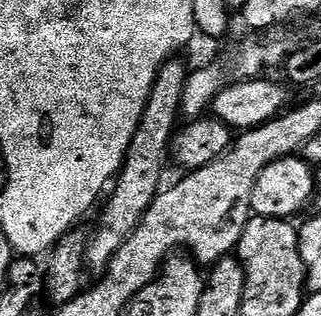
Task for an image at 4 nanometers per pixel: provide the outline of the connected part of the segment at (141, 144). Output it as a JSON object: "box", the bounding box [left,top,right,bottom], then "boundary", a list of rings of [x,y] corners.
{"box":[85,59,190,274],"boundary":[[[171,59],[157,72],[149,102],[131,139],[129,150],[125,152],[125,163],[108,194],[109,202],[108,197],[104,202],[106,205],[101,213],[101,226],[94,231],[93,237],[91,233],[85,247],[85,263],[92,272],[94,269],[94,274],[104,273],[115,251],[119,251],[119,247],[123,247],[125,240],[133,234],[147,207],[151,207],[151,203],[163,188],[161,176],[165,173],[165,164],[170,164],[171,161],[173,135],[179,125],[177,117],[181,113],[181,100],[190,72],[190,66],[185,66],[181,59]]]}

